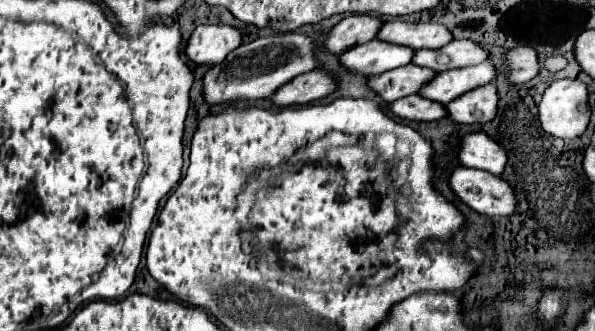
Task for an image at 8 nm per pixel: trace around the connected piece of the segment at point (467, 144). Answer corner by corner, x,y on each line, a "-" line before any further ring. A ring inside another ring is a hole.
483,131
463,137
459,159
465,167
483,169
491,175
501,175
507,165
507,153
503,153
503,147

